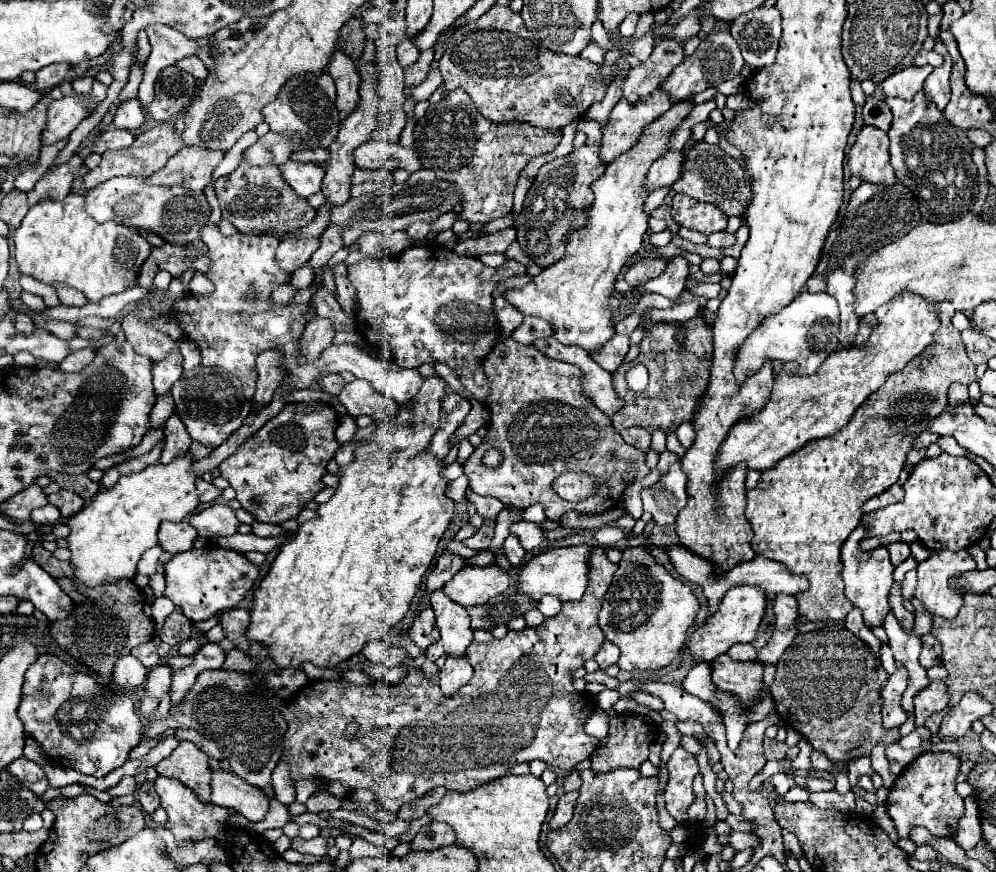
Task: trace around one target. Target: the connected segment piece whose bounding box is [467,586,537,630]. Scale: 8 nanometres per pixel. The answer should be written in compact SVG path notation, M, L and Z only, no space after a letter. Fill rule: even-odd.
M513 586L491 598L487 604L469 606L467 614L471 618L471 630L491 630L499 624L509 624L517 616L525 616L533 608L537 608L537 600Z

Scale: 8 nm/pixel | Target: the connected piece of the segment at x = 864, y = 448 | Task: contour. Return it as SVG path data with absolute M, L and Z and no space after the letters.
M941 302L941 310L939 310L939 312L941 312L941 314L939 314L939 316L941 316L941 328L939 328L939 334L935 334L935 342L931 342L931 346L927 346L927 350L923 350L923 354L919 354L919 358L913 358L903 370L891 374L891 376L885 380L885 384L883 384L875 394L871 394L871 396L863 402L863 406L859 406L859 410L855 410L855 414L849 418L847 426L843 426L843 430L835 432L833 436L827 436L825 442L823 442L823 438L811 440L811 442L807 442L801 450L797 450L795 454L789 454L789 456L781 458L771 470L763 470L763 472L761 472L761 480L759 480L759 484L755 486L755 490L747 490L747 508L745 508L745 516L747 516L747 520L749 520L751 528L753 528L753 534L755 534L751 546L753 546L753 550L755 550L757 554L761 554L761 556L765 556L765 558L769 558L769 560L779 560L779 562L783 562L793 574L801 574L801 576L807 576L807 578L809 578L809 588L807 588L805 592L799 592L799 594L797 594L799 616L805 618L805 620L809 620L809 622L817 622L817 620L843 620L843 618L847 616L847 612L853 608L853 604L849 602L849 598L847 598L845 592L843 592L841 558L839 558L839 556L841 556L841 544L847 540L847 536L851 534L851 530L861 522L861 516L863 516L861 504L863 504L865 500L869 500L869 498L881 494L883 490L887 490L891 484L895 484L895 482L899 480L899 474L901 474L901 470L903 470L903 466L905 466L905 456L907 456L907 452L909 452L909 448L911 448L913 438L917 438L917 434L925 430L927 418L935 418L935 414L939 414L939 410L943 410L943 406L947 404L947 388L949 388L949 384L951 384L951 382L969 384L969 382L975 380L975 364L971 362L971 358L969 358L967 352L965 352L965 344L963 344L963 340L961 340L961 332L951 324L951 318L953 318L953 314L955 314L953 304L951 304L951 302Z

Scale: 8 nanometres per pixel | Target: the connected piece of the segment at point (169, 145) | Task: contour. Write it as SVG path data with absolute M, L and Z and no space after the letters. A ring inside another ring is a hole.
M161 122L155 128L139 134L129 148L105 152L101 164L95 170L89 170L83 178L83 182L87 188L95 188L113 176L151 176L157 170L161 170L167 164L167 160L173 154L177 154L183 146L185 146L185 142L181 138L181 132L175 128L175 124L173 122Z

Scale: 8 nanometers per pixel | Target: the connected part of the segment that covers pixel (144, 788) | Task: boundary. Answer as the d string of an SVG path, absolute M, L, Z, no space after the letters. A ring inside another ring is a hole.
M145 782L145 784L139 786L137 798L139 798L139 802L141 802L141 806L143 806L143 810L145 810L147 814L151 814L151 812L159 806L159 796L157 796L153 784L149 784L149 782Z

